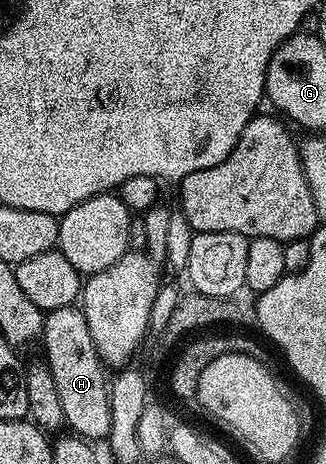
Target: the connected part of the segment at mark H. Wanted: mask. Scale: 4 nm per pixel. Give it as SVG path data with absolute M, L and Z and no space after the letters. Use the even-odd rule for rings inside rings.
M70 304L46 313L43 317L42 344L47 355L45 363L53 374L53 386L57 386L57 398L61 398L66 427L88 442L106 441L111 424L109 372L97 354L82 307Z

